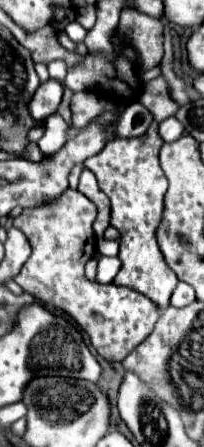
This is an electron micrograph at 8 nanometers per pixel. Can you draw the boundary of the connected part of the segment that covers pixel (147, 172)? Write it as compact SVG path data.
M156 78L148 82L142 88L140 102L152 114L156 114L154 124L146 130L146 134L140 138L130 138L130 140L120 140L120 138L110 140L110 144L106 144L106 148L102 148L98 156L84 160L84 166L94 172L100 190L110 198L112 226L122 236L120 252L118 252L122 268L118 276L114 278L114 284L134 288L136 292L142 292L144 296L148 296L160 310L166 310L170 306L170 296L178 284L178 278L166 264L162 250L158 248L158 238L156 238L156 230L162 220L164 194L168 188L166 174L162 172L162 166L158 160L158 152L164 140L158 136L156 126L158 122L162 122L162 118L172 116L172 112L178 110L178 104L168 96L168 86L164 78Z

